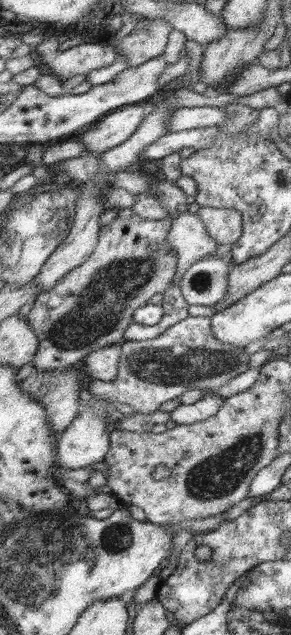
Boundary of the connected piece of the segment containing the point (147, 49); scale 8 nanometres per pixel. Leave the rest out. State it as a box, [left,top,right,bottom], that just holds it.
[114,17,174,69]

